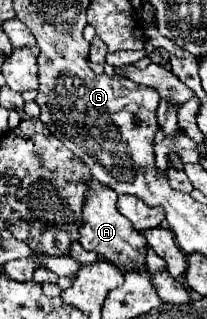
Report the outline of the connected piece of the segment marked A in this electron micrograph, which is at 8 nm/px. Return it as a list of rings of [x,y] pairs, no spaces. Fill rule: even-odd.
[[[92,178],[92,186],[88,192],[88,200],[84,204],[84,226],[80,226],[80,244],[86,250],[96,252],[100,258],[112,262],[116,268],[126,272],[146,272],[146,238],[132,230],[132,224],[116,210],[116,198],[118,194],[112,188],[106,188],[104,184],[96,182]]]

